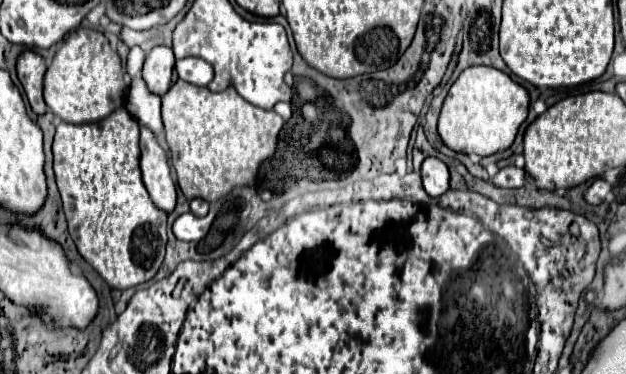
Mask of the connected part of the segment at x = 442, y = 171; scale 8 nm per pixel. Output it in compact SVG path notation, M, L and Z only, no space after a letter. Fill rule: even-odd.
M427 157L421 165L423 187L431 197L439 197L449 189L449 169L439 157Z

